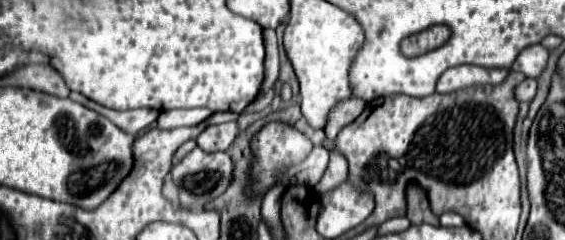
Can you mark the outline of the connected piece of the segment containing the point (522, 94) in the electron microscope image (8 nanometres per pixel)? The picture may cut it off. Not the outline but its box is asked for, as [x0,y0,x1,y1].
[515,77,537,103]

